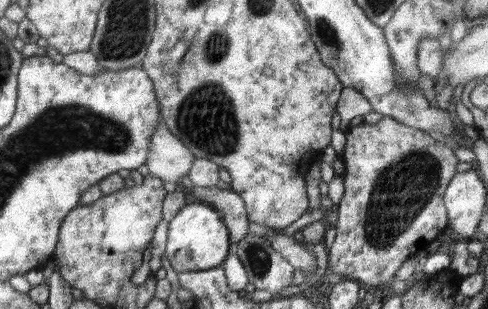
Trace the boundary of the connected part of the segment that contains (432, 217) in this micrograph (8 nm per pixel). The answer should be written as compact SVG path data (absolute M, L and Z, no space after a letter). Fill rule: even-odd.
M383 116L379 122L375 122L373 125L367 123L359 124L356 127L349 128L346 134L347 144L345 145L345 150L340 157L343 157L345 161L345 174L343 174L344 179L344 194L339 204L337 204L337 224L336 224L336 236L335 241L331 245L328 251L328 265L335 273L340 273L345 275L347 278L357 281L361 284L375 285L380 288L380 286L388 285L389 282L395 279L396 271L402 265L404 261L414 256L416 252L420 251L422 248L427 248L428 245L437 240L444 230L448 227L446 208L444 207L444 193L451 181L453 175L456 173L456 165L458 163L457 156L455 156L455 149L444 142L435 141L431 135L420 131L420 129L415 129L409 127L409 125L403 125L395 119Z

